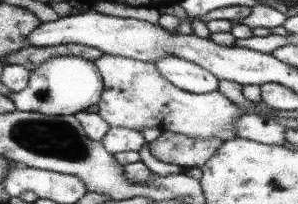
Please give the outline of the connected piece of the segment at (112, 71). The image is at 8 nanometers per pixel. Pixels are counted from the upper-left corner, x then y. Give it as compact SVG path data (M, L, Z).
M101 54L94 61L102 79L102 92L96 103L98 112L81 111L72 116L81 124L91 141L101 141L111 126L140 132L146 127L170 131L193 139L229 141L236 137L234 123L244 113L217 90L211 93L187 93L168 83L154 63L128 57Z

